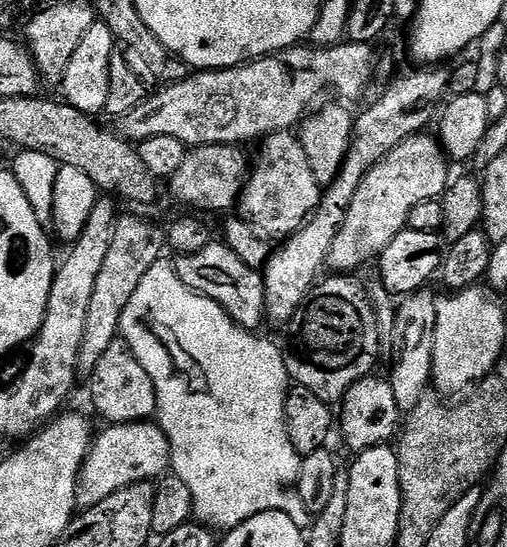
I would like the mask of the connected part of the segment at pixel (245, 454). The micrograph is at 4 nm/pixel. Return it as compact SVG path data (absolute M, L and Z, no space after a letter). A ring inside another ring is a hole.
M164 259L156 261L148 273L143 275L137 290L131 295L130 301L126 303L125 309L128 313L122 311L118 333L133 353L134 359L149 376L150 383L154 385L157 401L156 413L164 413L164 423L160 428L168 436L168 445L176 445L176 466L171 468L171 472L174 473L180 469L180 473L176 477L182 479L182 482L186 483L190 489L192 517L209 530L227 531L238 528L246 519L259 513L278 511L282 515L290 515L290 519L294 519L294 523L299 529L307 530L310 525L310 514L296 493L296 481L299 479L302 457L301 454L294 451L284 426L284 401L288 398L290 380L284 366L281 346L279 344L277 346L271 345L268 341L259 341L255 332L236 324L232 320L232 316L221 305L214 303L214 299L203 297L190 287L186 287L186 283L182 283L182 279L176 274L175 268L171 264L167 265L166 261Z

